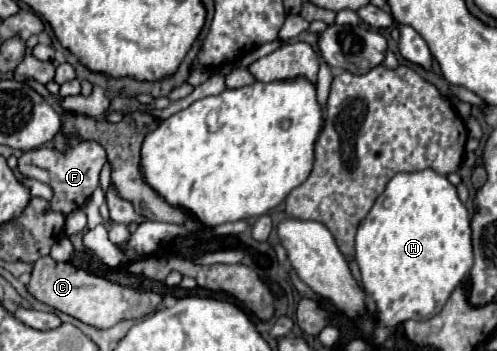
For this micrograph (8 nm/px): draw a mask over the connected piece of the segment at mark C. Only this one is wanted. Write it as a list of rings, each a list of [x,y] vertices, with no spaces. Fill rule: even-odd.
[[[42,256],[40,260],[34,262],[32,278],[28,284],[28,292],[48,304],[50,308],[70,314],[84,324],[90,324],[94,328],[112,328],[114,324],[122,320],[138,320],[148,314],[152,314],[160,304],[162,296],[156,292],[146,292],[146,290],[134,290],[128,286],[120,286],[116,282],[110,282],[100,276],[92,276],[84,270],[74,268],[68,262],[56,262],[50,256]]]

